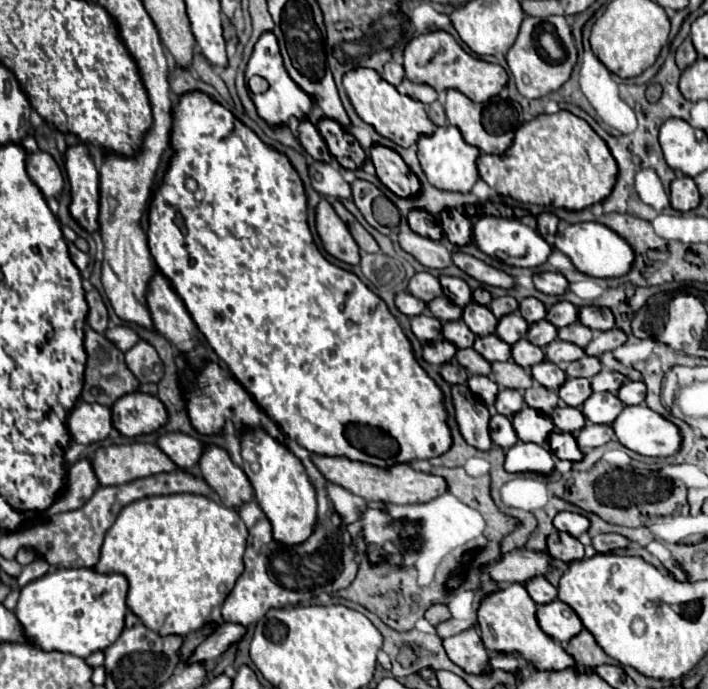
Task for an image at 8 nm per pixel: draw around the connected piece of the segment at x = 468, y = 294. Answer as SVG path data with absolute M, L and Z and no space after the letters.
M443 275L443 277L439 277L439 281L441 281L441 287L443 287L445 295L453 303L457 303L459 307L465 307L467 303L473 301L473 291L463 279L459 279L459 277L445 277Z

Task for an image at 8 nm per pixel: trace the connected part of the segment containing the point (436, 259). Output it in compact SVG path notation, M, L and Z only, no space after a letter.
M405 221L399 225L399 243L403 251L411 253L421 265L429 269L447 269L453 265L451 253L443 247L441 241L433 241L413 233Z

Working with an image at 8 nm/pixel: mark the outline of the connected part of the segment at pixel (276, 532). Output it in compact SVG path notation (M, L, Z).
M251 429L241 435L243 471L249 477L255 499L273 527L273 539L283 545L305 543L317 525L317 501L315 487L307 477L303 463L263 429Z

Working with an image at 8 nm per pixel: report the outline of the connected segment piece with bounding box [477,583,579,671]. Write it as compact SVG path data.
M509 583L499 593L485 597L485 601L479 607L477 619L481 639L489 653L517 653L537 671L565 671L569 667L579 671L579 663L563 649L563 645L541 631L537 621L537 603L529 597L523 585Z

